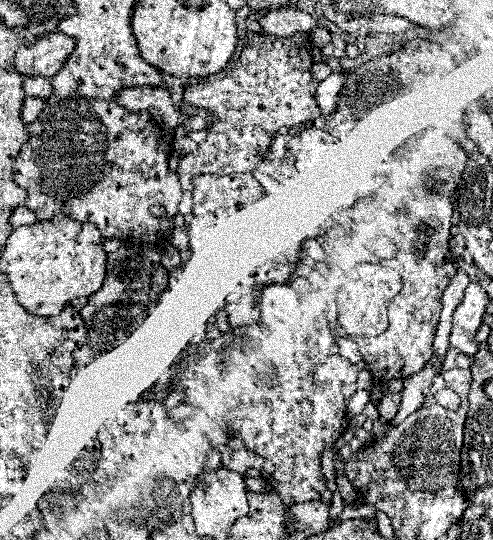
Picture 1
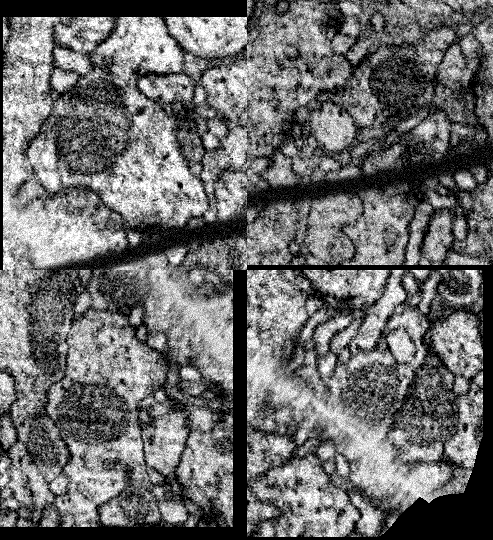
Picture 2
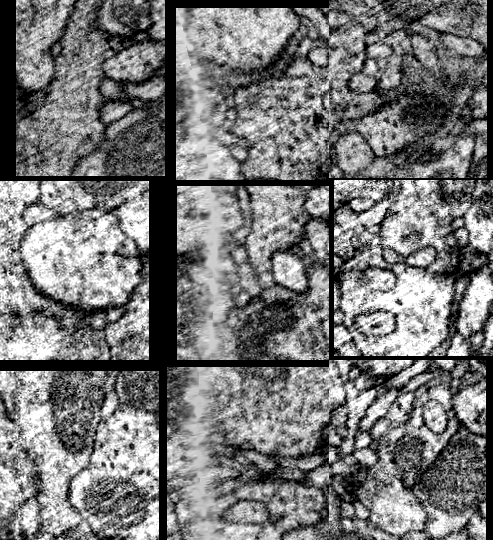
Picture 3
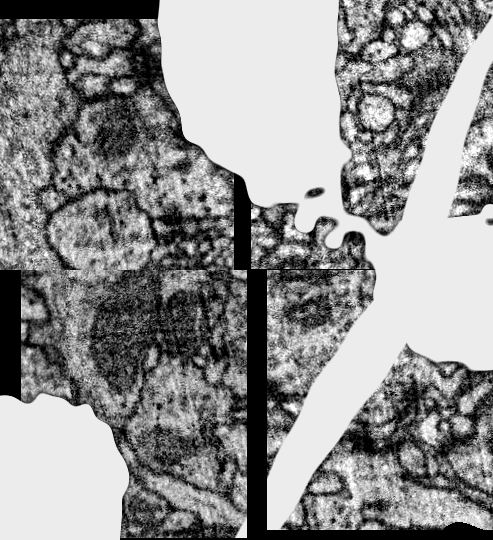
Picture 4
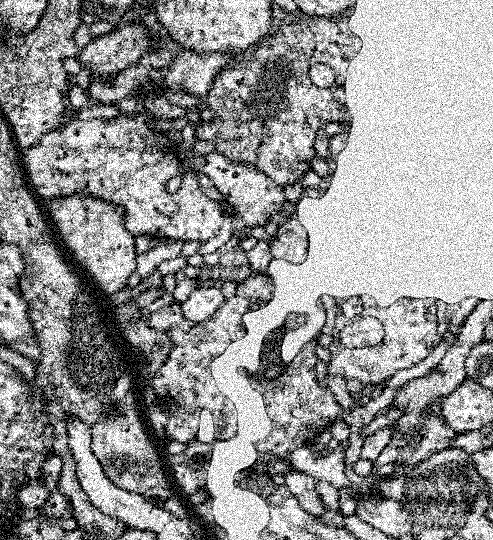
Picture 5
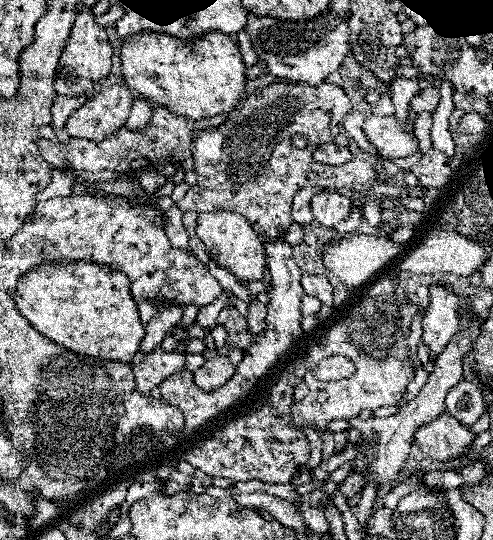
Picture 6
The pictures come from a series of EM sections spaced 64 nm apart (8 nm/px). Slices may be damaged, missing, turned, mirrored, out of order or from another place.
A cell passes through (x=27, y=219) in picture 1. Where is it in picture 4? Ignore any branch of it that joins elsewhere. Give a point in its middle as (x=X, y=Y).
(x=52, y=200)

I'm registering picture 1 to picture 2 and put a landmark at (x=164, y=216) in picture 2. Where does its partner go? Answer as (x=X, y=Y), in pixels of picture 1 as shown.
(x=142, y=217)

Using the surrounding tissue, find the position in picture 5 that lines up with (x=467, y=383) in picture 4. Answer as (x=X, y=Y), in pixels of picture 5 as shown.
(x=375, y=422)

